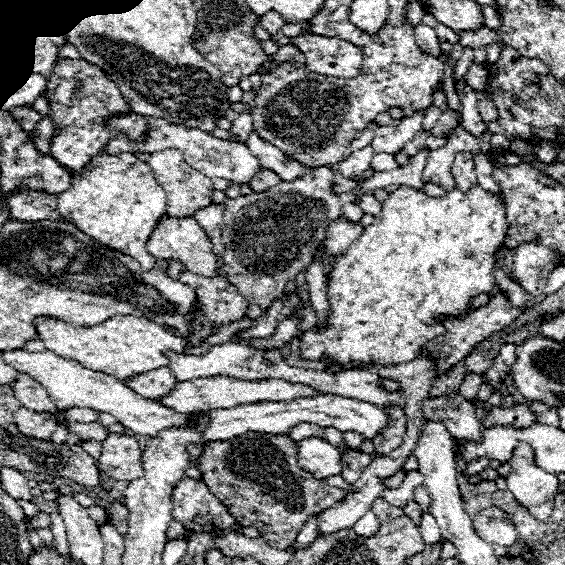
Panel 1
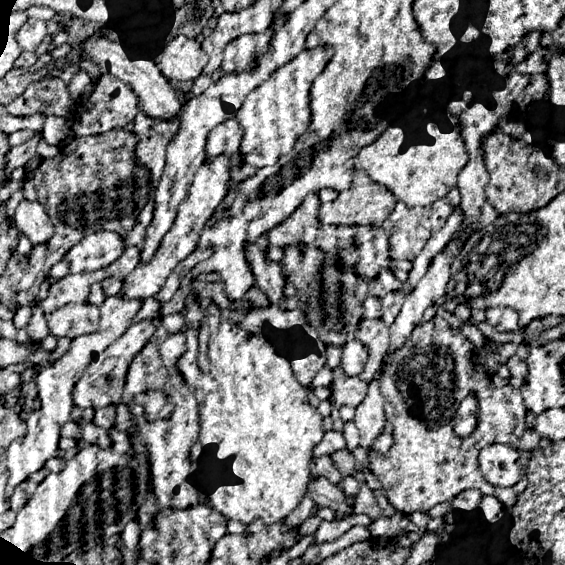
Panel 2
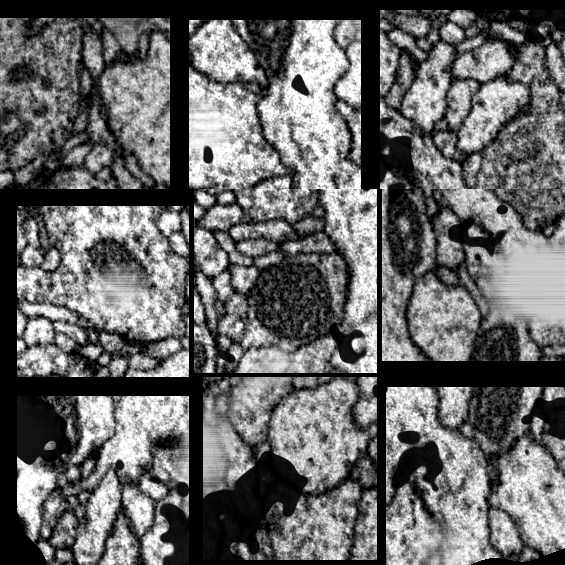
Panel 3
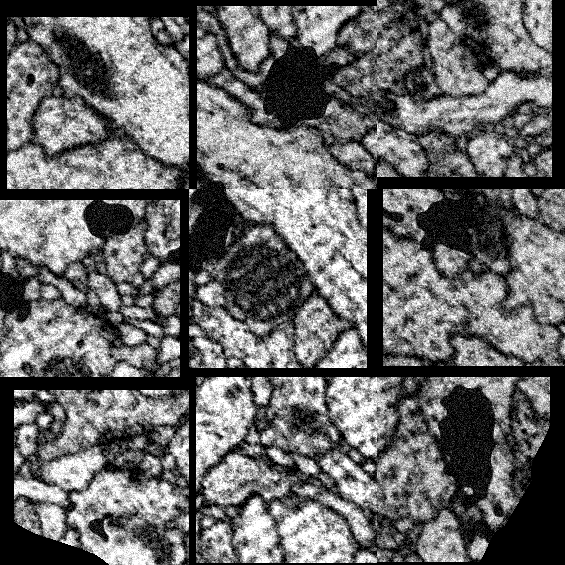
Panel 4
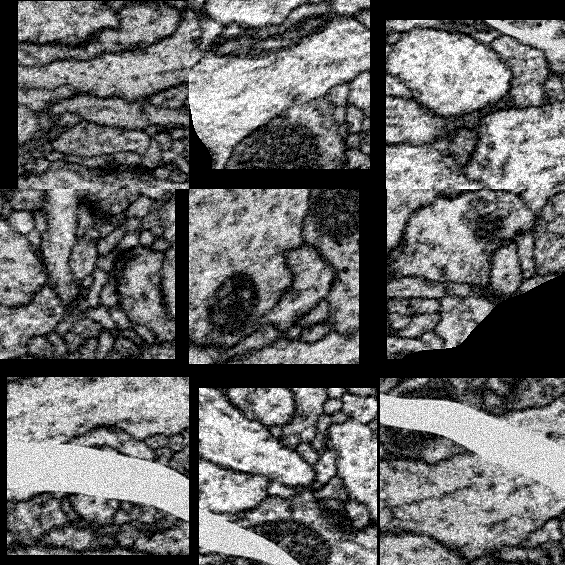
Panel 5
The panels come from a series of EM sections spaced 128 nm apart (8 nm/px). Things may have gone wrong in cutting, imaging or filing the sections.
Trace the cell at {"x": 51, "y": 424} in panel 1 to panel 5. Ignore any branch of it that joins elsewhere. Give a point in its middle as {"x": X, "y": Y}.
{"x": 298, "y": 155}

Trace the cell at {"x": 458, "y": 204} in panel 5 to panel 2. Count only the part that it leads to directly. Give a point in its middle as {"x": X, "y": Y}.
{"x": 92, "y": 253}

